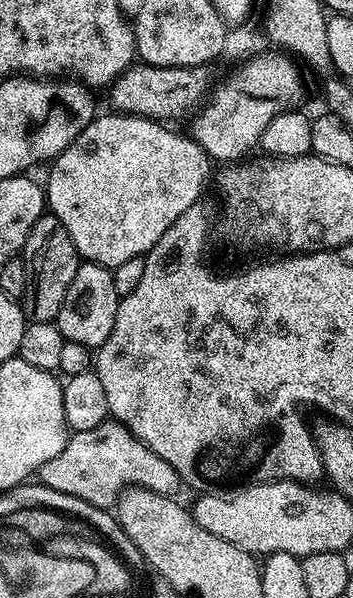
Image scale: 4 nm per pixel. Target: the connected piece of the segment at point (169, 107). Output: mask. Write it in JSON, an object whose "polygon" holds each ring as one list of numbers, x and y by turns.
{"polygon":[[142,63,132,64,131,68,122,73,109,87,111,101,115,104,112,106,118,112,130,113,132,117,147,117,150,121,160,123,175,123,171,121,179,121,187,116,190,118,204,104,208,96,207,88,211,85,211,71,206,65,157,67]]}

